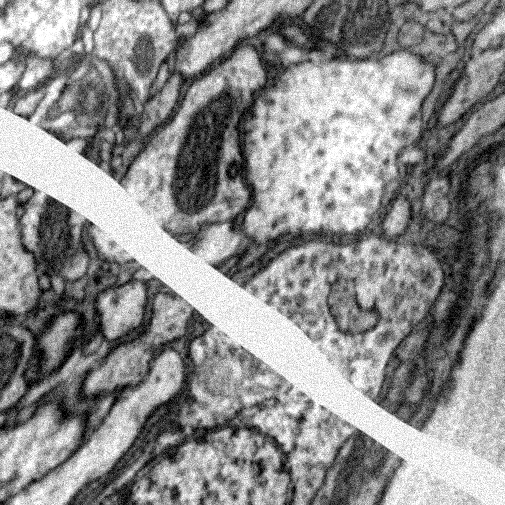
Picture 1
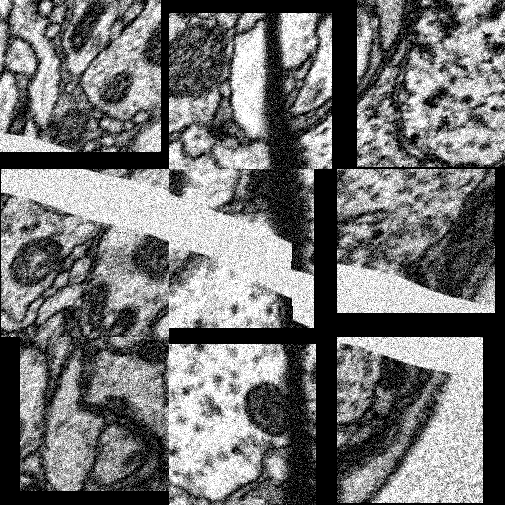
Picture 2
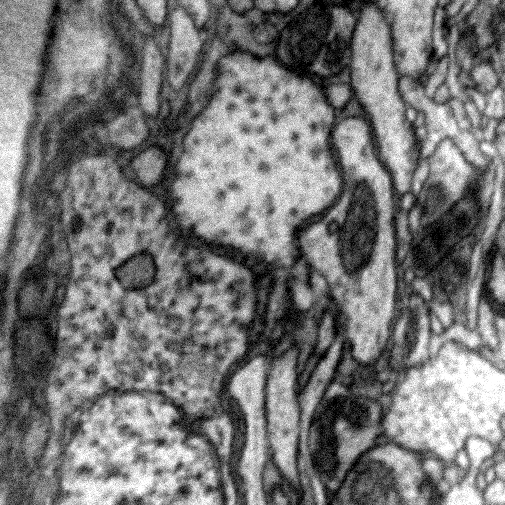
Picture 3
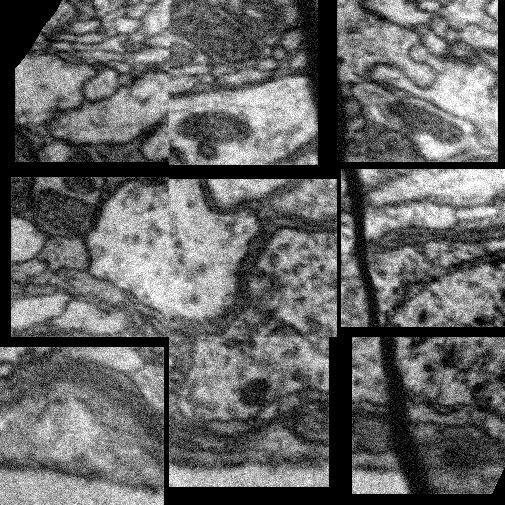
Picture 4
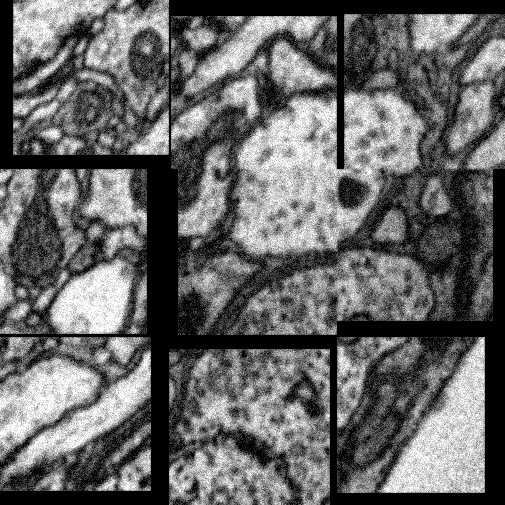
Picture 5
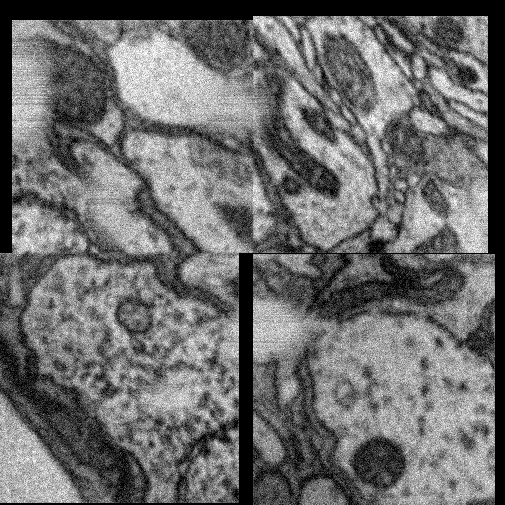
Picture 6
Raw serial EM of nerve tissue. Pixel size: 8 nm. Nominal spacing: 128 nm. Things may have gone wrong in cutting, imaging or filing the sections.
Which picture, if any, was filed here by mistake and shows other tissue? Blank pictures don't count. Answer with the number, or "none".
none

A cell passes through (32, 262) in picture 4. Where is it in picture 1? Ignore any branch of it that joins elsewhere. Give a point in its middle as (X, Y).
(466, 11)

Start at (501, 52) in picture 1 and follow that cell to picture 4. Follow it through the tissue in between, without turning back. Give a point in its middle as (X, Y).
(87, 317)

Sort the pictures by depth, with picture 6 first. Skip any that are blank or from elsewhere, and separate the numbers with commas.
6, 2, 5, 1, 3, 4

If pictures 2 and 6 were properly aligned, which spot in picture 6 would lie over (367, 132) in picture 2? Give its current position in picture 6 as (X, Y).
(46, 170)

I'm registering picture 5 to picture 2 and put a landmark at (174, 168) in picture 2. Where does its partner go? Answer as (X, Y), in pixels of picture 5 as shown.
(112, 184)

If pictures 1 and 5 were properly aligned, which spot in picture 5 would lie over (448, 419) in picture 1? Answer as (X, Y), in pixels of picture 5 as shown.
(428, 429)

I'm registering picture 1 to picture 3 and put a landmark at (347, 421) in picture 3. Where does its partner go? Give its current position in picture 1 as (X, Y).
(56, 322)

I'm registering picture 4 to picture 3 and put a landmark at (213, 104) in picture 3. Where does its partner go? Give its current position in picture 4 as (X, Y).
(118, 293)

